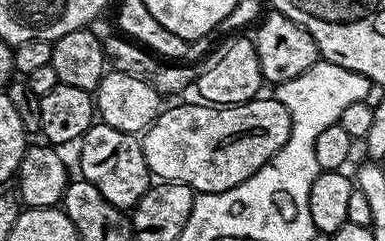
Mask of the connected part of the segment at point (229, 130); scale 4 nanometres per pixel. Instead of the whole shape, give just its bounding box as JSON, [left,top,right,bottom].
[140,95,290,195]

